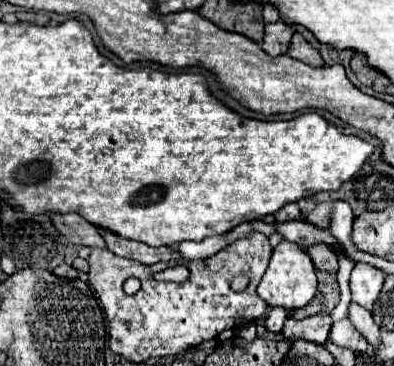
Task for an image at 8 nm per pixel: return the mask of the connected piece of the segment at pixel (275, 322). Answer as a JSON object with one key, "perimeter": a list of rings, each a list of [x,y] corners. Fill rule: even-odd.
{"perimeter":[[[272,307],[268,317],[266,317],[268,331],[282,331],[286,319],[288,319],[288,311],[284,307]]]}

